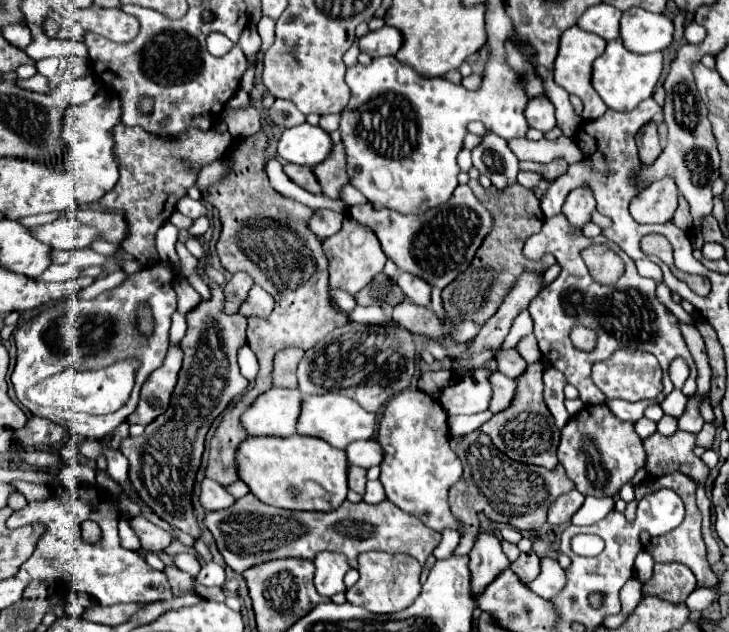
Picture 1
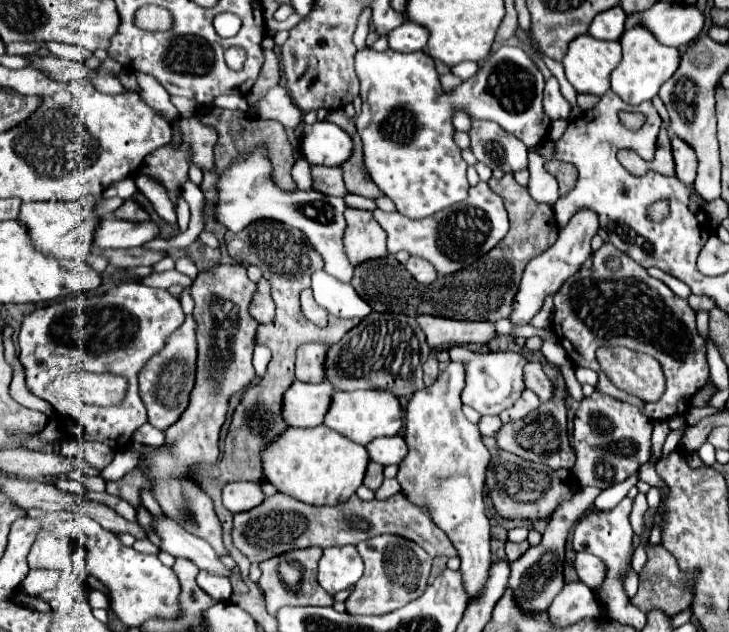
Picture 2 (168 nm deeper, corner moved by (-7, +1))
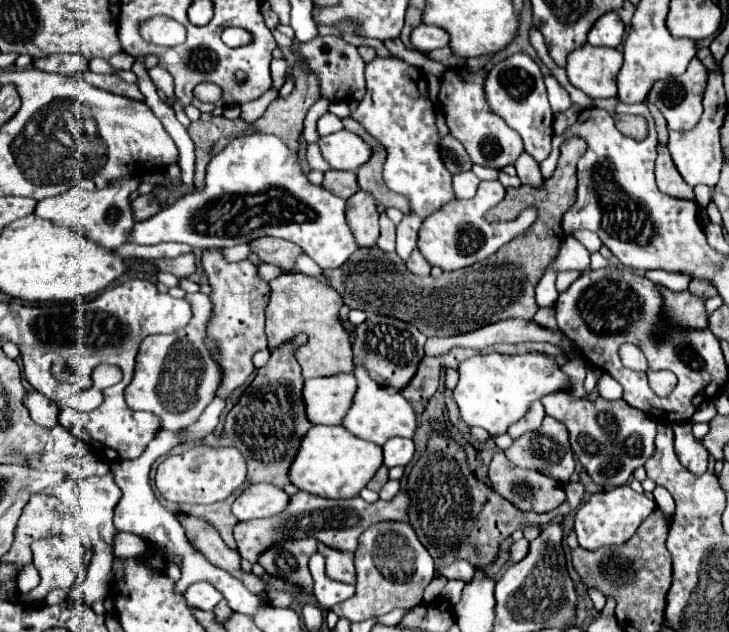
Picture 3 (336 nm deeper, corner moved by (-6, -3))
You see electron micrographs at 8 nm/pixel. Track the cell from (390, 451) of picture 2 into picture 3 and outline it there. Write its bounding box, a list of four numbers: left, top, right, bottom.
[382,437,414,467]

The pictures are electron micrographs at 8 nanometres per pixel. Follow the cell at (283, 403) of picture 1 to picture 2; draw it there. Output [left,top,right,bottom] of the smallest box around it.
[283,381,335,427]

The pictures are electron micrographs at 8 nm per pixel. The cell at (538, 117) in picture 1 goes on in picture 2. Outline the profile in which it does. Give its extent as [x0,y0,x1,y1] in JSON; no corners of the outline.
[543,77,571,119]

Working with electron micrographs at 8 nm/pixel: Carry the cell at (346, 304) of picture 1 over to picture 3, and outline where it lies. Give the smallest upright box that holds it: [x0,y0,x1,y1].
[128,135,358,269]

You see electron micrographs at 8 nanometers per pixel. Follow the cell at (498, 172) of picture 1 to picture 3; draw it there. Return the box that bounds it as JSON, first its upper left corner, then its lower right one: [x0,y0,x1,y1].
[440,67,524,169]

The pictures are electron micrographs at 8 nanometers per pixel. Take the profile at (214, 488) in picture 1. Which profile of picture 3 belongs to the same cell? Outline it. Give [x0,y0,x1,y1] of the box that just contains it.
[232,483,288,521]

